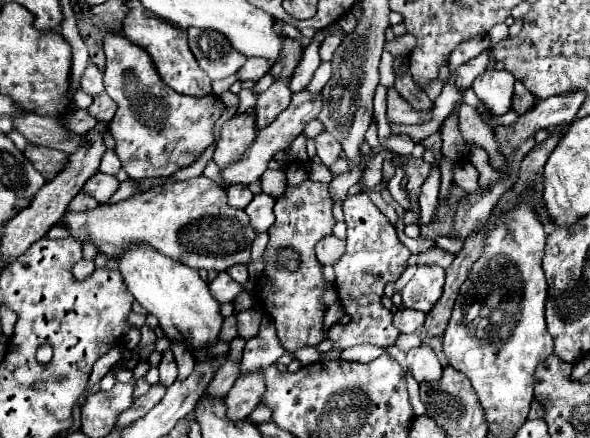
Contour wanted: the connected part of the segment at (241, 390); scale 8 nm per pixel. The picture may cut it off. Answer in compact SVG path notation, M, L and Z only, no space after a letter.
M253 370L253 372L247 372L245 376L239 376L235 380L233 388L225 396L227 416L231 420L247 418L257 408L257 404L261 402L263 392L265 392L263 370Z

